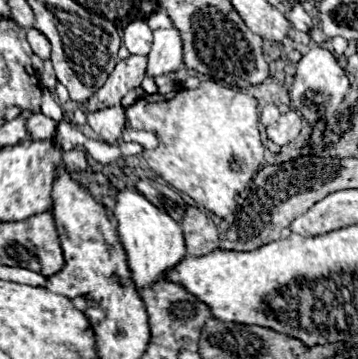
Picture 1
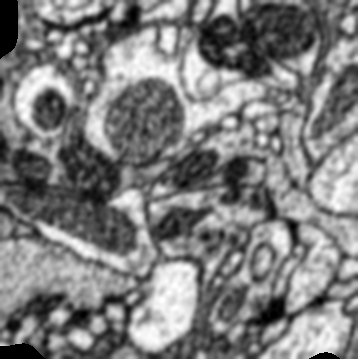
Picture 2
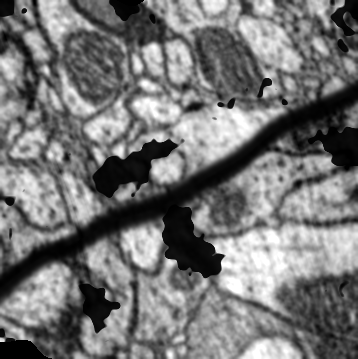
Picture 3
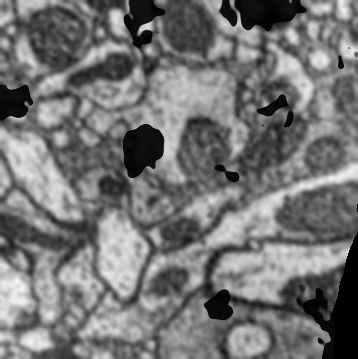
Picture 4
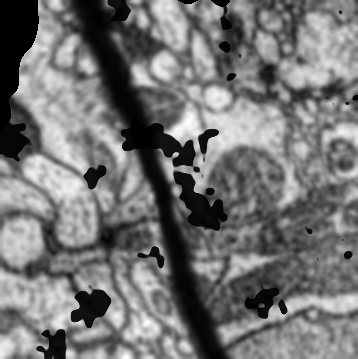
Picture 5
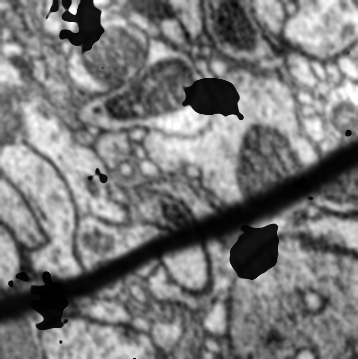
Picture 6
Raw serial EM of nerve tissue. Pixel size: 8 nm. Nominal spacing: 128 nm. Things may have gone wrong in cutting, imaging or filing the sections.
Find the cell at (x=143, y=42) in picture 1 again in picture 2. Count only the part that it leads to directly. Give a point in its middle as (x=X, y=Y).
(x=197, y=15)

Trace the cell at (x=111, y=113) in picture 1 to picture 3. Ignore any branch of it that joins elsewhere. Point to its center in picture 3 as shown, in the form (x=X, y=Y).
(x=120, y=150)

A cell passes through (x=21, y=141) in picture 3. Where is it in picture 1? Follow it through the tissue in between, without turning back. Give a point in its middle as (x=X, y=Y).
(x=10, y=133)

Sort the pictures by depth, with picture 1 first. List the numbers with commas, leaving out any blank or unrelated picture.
1, 3, 4, 6, 5, 2

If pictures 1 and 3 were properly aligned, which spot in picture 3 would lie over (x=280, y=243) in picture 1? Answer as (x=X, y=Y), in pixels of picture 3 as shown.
(x=272, y=226)

